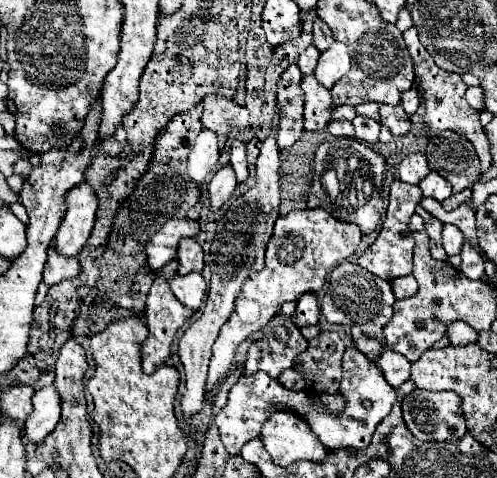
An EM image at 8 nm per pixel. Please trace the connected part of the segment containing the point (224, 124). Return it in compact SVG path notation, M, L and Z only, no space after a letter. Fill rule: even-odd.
M208 94L204 98L202 124L206 128L212 128L218 134L218 144L220 144L220 148L224 148L232 128L248 126L248 108L236 104L234 100L226 98L226 96Z

